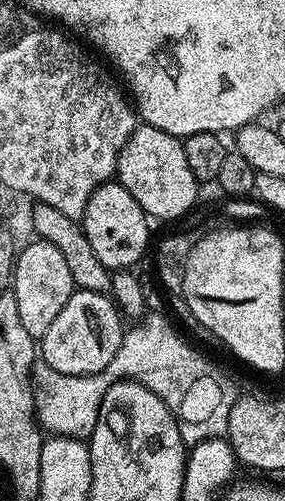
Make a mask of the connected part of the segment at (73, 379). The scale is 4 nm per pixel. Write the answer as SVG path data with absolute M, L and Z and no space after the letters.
M150 313L146 317L146 327L127 330L111 363L94 375L65 375L50 368L43 361L34 363L32 370L34 409L43 432L54 437L85 440L93 433L99 415L103 414L110 386L120 382L121 379L130 379L126 381L133 381L139 387L148 388L152 393L156 393L156 397L160 397L160 401L164 401L164 405L168 405L168 409L181 426L182 437L187 444L203 443L206 439L221 439L225 436L228 429L228 413L232 413L232 405L236 398L233 381L208 356L201 355L194 347L189 347L174 332L174 327L165 319L165 314Z

